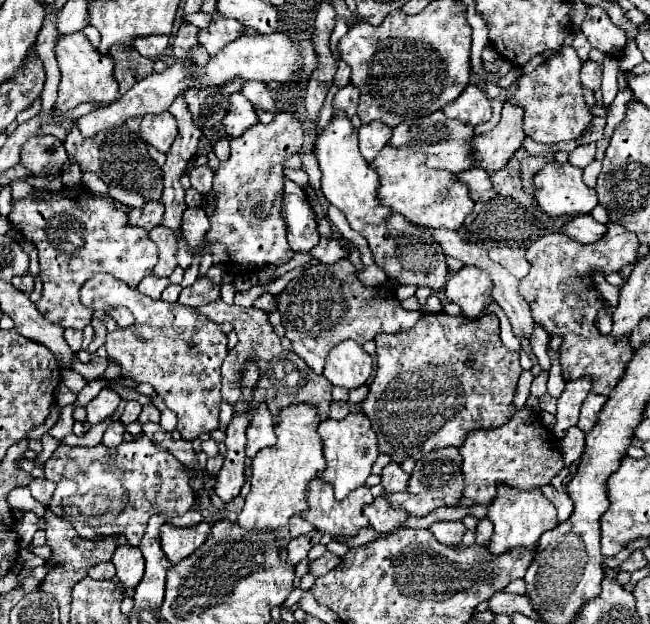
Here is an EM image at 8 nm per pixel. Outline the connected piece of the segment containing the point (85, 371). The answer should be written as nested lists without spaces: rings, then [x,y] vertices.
[[[96,356],[96,358],[94,358],[92,362],[88,362],[88,364],[80,362],[78,358],[72,360],[72,368],[74,368],[86,382],[102,376],[102,372],[106,370],[106,366],[108,366],[108,358],[100,358],[100,356]]]

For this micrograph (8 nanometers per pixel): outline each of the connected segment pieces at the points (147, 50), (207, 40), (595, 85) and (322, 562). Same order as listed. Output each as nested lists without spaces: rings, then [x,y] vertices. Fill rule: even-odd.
[[[151,35],[146,38],[138,38],[134,42],[136,50],[146,56],[146,58],[158,58],[170,47],[170,36],[167,35]]]
[[[214,12],[212,16],[214,16],[214,22],[208,28],[202,28],[198,38],[200,38],[200,44],[208,50],[208,54],[216,56],[220,48],[224,48],[228,42],[236,40],[242,34],[244,26],[236,20],[220,16],[218,12]]]
[[[592,60],[584,62],[582,72],[580,72],[580,78],[582,78],[584,88],[598,90],[600,88],[600,78],[602,78],[602,66],[596,64],[596,62],[592,62]]]
[[[326,552],[324,556],[320,556],[318,560],[312,560],[310,562],[310,566],[308,566],[308,574],[312,574],[312,576],[324,576],[324,574],[328,574],[332,568],[336,568],[340,562],[338,562],[340,558],[338,556],[334,556],[332,552]]]

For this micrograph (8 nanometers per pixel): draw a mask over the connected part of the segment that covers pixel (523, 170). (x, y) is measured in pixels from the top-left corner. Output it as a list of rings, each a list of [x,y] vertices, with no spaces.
[[[520,148],[516,152],[516,158],[520,160],[520,174],[522,174],[522,184],[526,188],[526,192],[534,192],[532,190],[532,178],[536,176],[538,170],[542,170],[546,164],[554,162],[554,156],[552,154],[546,154],[546,156],[528,156],[524,148]]]

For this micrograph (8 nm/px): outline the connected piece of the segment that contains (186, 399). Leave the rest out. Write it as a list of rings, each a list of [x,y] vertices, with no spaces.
[[[94,274],[80,288],[80,300],[94,312],[108,312],[112,308],[128,308],[134,316],[134,324],[122,330],[114,330],[106,336],[106,352],[122,368],[122,376],[134,382],[148,382],[156,388],[164,404],[178,416],[178,432],[182,440],[196,440],[204,432],[218,428],[220,408],[220,366],[228,354],[226,334],[222,328],[194,308],[178,302],[152,300],[132,290],[128,284],[116,280],[112,274]]]

